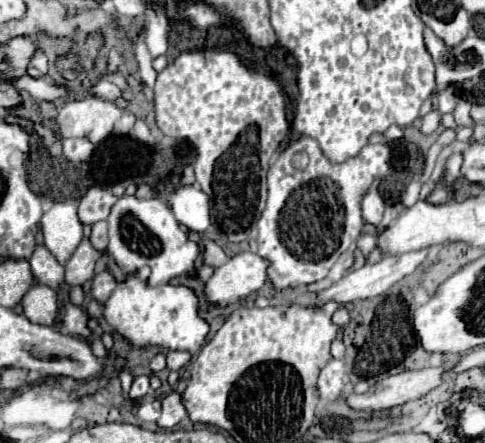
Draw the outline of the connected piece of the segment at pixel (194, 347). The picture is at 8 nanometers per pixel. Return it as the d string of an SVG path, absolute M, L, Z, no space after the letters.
M143 268L113 290L103 310L105 322L123 334L135 348L155 344L167 350L185 350L189 354L197 354L209 332L207 322L199 316L199 298L185 286L165 284L149 288L147 276L149 270Z

